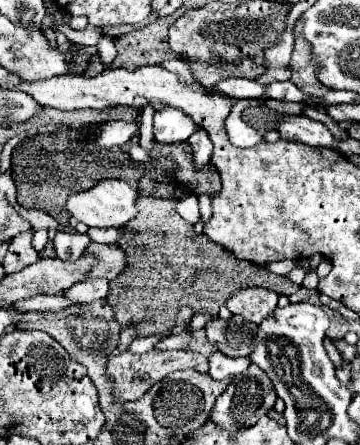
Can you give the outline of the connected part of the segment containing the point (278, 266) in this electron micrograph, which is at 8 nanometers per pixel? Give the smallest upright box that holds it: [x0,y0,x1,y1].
[264,261,296,275]

